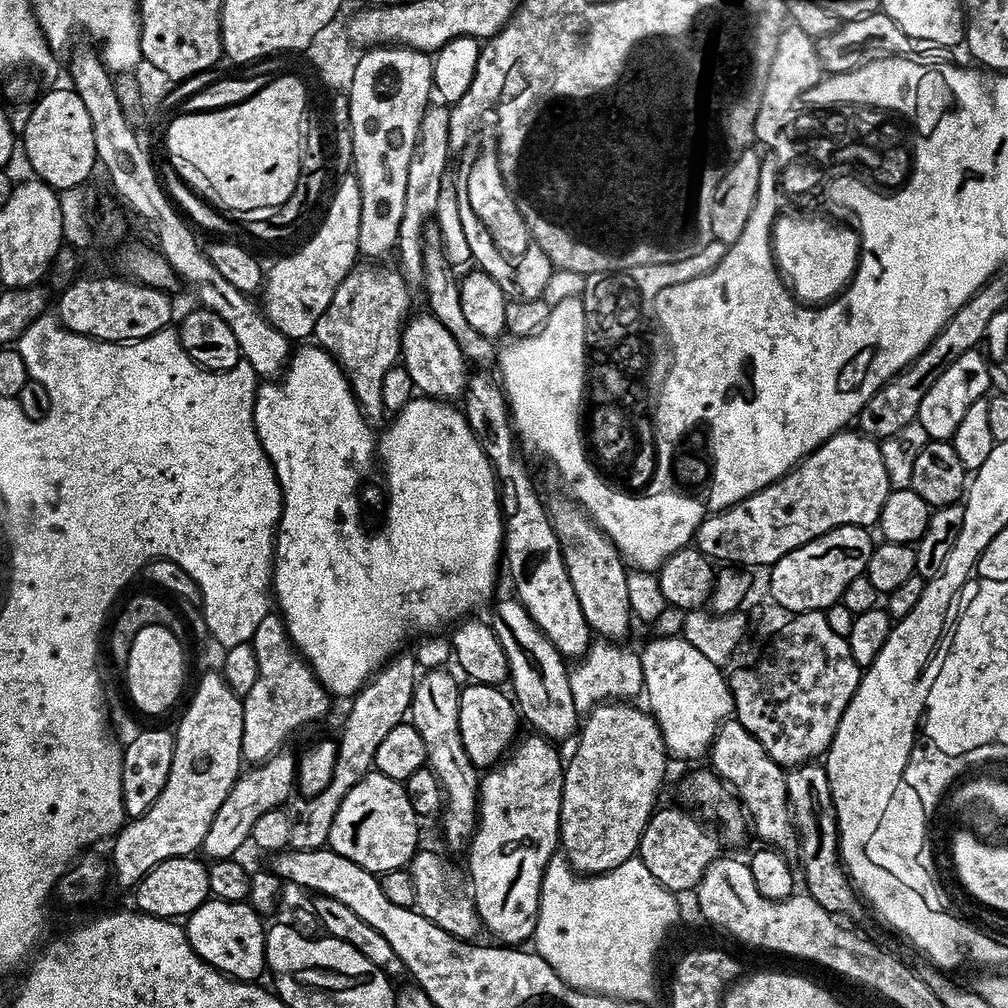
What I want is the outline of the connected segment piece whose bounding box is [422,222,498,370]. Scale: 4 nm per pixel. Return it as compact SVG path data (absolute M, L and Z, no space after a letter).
M430 222L424 227L424 282L422 291L428 295L427 311L434 317L438 318L438 322L442 322L442 326L446 326L446 330L450 330L450 335L454 337L454 342L458 342L458 346L462 350L465 361L469 365L475 366L480 370L488 370L497 363L498 348L489 337L478 334L478 330L474 330L474 326L470 326L470 322L466 322L466 314L462 314L462 298L460 297L460 285L458 276L453 265L448 263L446 250L443 249L443 240L440 237L439 227L435 222Z

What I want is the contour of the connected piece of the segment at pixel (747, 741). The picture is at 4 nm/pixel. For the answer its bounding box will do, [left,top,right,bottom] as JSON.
[710,718,800,858]

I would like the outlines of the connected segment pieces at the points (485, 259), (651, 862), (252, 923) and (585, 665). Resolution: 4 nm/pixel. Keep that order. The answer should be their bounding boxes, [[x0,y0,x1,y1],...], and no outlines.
[[454,142,554,300],[638,806,721,894],[186,898,266,982],[570,638,644,714]]

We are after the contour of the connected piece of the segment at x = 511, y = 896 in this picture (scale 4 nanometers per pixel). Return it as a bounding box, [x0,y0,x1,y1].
[466,734,566,946]

